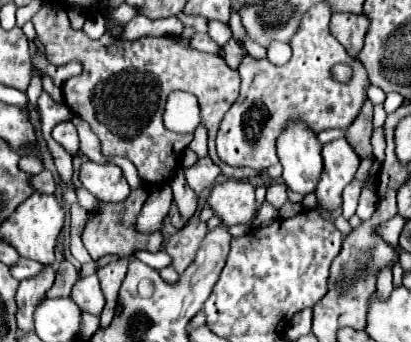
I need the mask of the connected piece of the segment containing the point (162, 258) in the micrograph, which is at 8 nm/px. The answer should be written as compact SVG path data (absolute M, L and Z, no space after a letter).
M159 250L155 254L151 254L151 252L135 252L133 256L139 258L141 262L147 262L147 266L153 266L155 270L161 270L161 268L171 264L171 256L165 250Z

